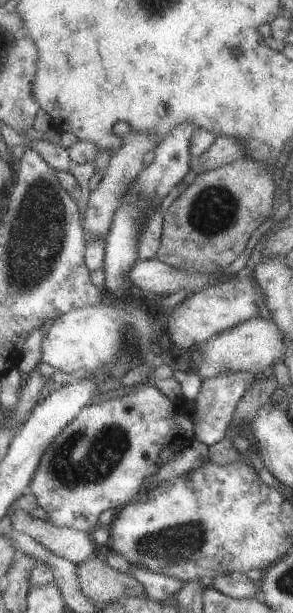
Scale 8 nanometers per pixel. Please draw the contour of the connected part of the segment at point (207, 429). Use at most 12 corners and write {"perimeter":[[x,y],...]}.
{"perimeter":[[251,372],[201,380],[193,438],[211,448],[225,438]]}

